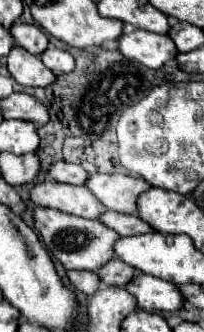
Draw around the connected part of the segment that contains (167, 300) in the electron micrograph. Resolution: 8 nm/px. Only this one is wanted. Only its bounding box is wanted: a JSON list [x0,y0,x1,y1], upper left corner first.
[125,274,183,312]

